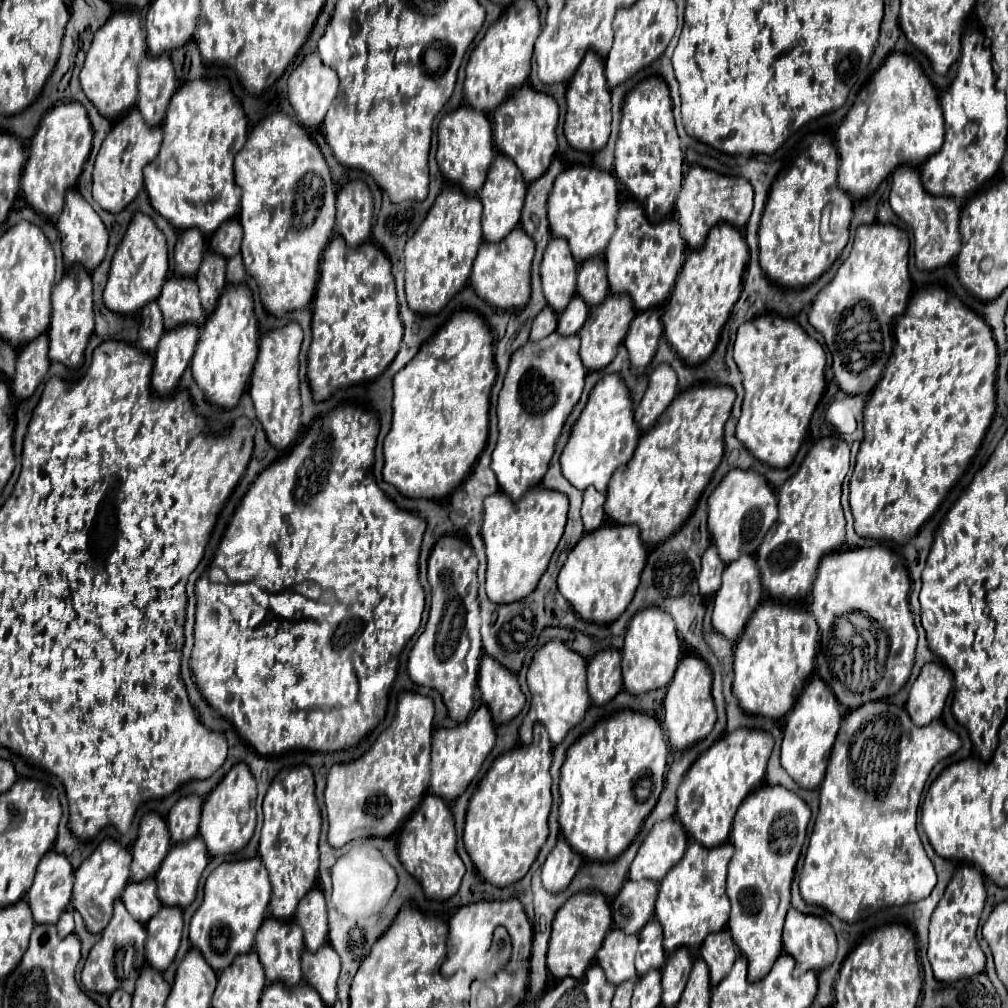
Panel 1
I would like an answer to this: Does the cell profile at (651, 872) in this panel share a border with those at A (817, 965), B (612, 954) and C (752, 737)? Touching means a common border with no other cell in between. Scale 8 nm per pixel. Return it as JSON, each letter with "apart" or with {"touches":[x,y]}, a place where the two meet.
{"A":"apart","B":"apart","C":{"touches":[683,827]}}

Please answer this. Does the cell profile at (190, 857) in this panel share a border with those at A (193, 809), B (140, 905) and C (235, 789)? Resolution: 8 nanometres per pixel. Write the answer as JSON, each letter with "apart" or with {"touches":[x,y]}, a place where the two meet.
{"A":{"touches":[184,842]},"B":{"touches":[156,892]},"C":{"touches":[204,844]}}

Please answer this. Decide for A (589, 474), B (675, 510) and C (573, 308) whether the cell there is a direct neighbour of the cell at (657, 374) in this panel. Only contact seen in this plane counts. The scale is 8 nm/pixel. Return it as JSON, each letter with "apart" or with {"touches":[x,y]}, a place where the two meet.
{"A":{"touches":[635,421]},"B":{"touches":[661,414]},"C":"apart"}

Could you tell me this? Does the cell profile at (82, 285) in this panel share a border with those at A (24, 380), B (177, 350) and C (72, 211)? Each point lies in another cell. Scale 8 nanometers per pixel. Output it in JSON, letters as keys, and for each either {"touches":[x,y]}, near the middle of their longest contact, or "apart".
{"A":{"touches":[48,348]},"B":"apart","C":{"touches":[81,267]}}

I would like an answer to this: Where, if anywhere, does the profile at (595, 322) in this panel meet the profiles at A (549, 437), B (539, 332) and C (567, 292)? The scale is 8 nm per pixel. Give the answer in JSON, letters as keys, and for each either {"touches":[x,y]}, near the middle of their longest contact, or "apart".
{"A":{"touches":[579,355]},"B":"apart","C":"apart"}

